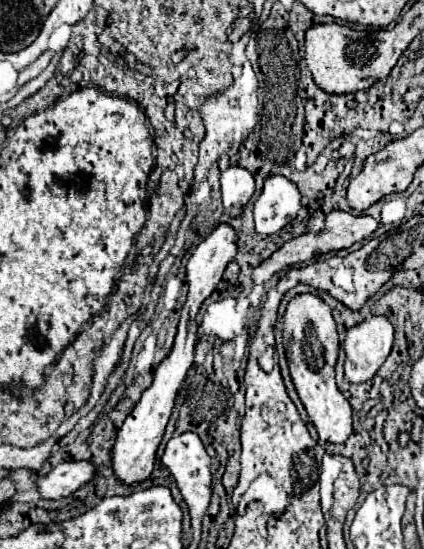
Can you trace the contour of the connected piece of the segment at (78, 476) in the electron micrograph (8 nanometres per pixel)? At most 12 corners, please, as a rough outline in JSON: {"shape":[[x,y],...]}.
{"shape":[[90,460],[62,462],[38,480],[42,498],[66,498],[98,472]]}

